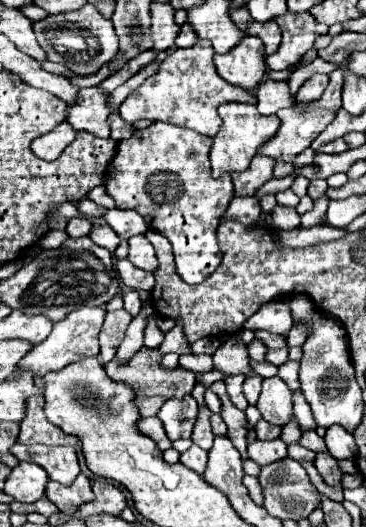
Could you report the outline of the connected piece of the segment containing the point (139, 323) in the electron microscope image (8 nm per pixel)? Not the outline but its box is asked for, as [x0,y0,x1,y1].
[117,304,155,362]

